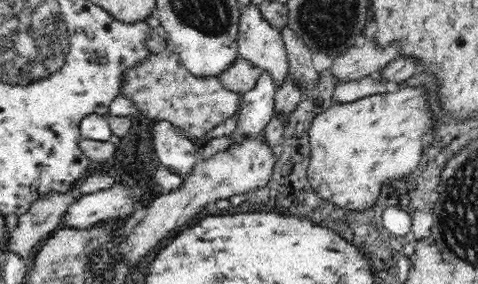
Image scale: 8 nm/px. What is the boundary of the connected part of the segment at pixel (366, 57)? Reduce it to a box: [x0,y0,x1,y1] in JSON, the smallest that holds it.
[330,40,395,82]

